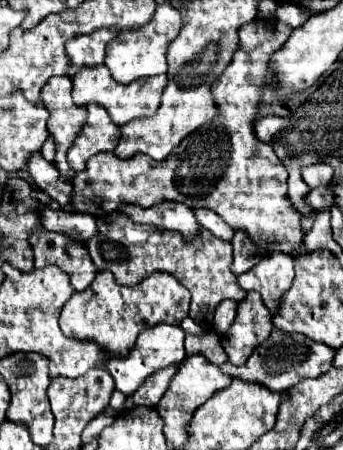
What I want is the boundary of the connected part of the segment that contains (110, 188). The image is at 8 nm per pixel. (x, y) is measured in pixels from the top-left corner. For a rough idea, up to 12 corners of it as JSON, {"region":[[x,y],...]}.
{"region":[[240,28],[220,114],[166,162],[102,152],[72,212],[210,208],[268,252],[304,254],[288,170],[256,138],[292,28]]}

